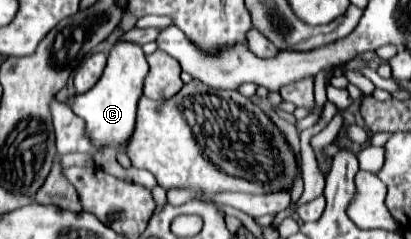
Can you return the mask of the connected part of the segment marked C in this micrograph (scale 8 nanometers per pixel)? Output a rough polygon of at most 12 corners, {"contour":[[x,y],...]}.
{"contour":[[117,43],[99,81],[73,97],[95,151],[125,151],[149,65]]}

